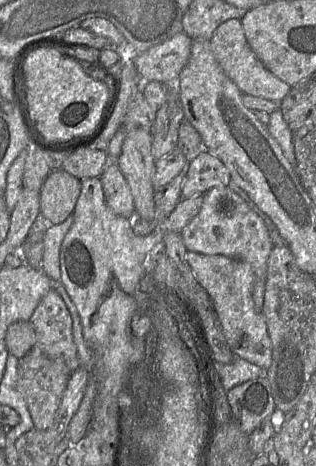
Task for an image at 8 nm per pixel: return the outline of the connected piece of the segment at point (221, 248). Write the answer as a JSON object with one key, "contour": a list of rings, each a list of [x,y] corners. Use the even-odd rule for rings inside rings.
{"contour":[[[228,186],[206,192],[199,213],[181,232],[188,251],[204,255],[223,255],[248,263],[255,276],[252,297],[258,311],[263,311],[267,265],[274,248],[268,229],[261,217]]]}

